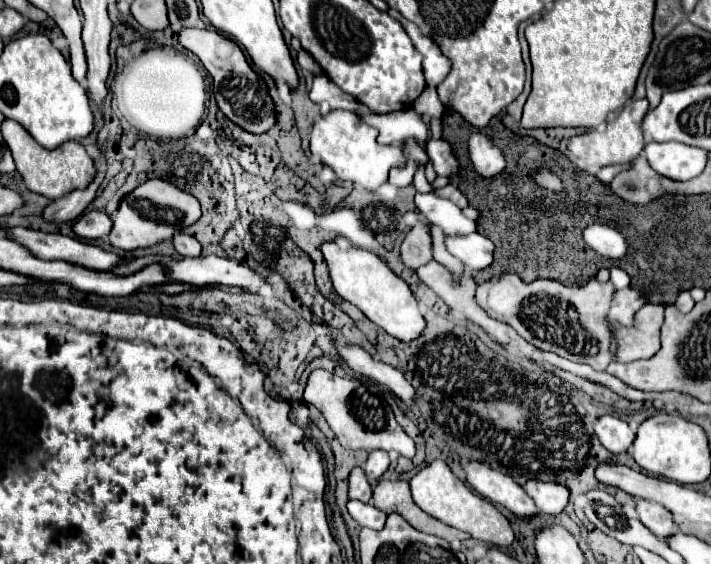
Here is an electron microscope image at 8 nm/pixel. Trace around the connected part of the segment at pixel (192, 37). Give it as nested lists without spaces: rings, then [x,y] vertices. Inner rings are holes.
[[[183,29],[179,33],[179,43],[191,53],[195,53],[205,65],[205,69],[209,71],[209,75],[213,77],[213,95],[215,95],[217,107],[229,121],[233,121],[235,125],[243,127],[253,135],[267,133],[277,123],[275,103],[269,95],[265,79],[253,71],[245,53],[239,49],[235,41],[211,29]]]

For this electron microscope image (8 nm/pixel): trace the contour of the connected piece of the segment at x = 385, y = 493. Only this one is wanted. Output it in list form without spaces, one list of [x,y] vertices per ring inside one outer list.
[[[379,481],[379,485],[373,489],[373,505],[385,513],[399,513],[417,531],[423,531],[447,541],[469,539],[467,533],[453,529],[437,521],[435,517],[427,515],[425,511],[421,511],[411,499],[407,481]]]

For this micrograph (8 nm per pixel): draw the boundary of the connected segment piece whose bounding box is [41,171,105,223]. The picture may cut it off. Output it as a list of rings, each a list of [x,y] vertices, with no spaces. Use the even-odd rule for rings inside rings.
[[[97,171],[97,177],[95,181],[91,183],[91,187],[87,189],[77,189],[77,191],[71,191],[69,195],[57,199],[57,201],[51,201],[45,209],[43,209],[43,219],[45,221],[57,221],[57,223],[71,223],[75,219],[79,219],[79,215],[85,211],[85,207],[93,201],[101,181],[103,181],[103,175],[105,171]]]

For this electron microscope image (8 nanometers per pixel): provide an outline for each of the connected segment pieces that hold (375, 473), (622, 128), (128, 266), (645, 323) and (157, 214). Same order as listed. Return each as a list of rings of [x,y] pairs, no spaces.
[[[371,451],[369,459],[365,461],[363,471],[365,471],[365,475],[367,475],[369,481],[377,481],[387,471],[387,467],[389,467],[389,455],[387,455],[387,451]]]
[[[639,99],[639,101],[631,101],[623,107],[623,111],[619,113],[619,117],[611,123],[607,123],[607,129],[603,133],[599,131],[587,131],[587,133],[579,133],[575,137],[569,139],[569,151],[573,155],[577,155],[579,159],[599,165],[599,167],[607,167],[607,165],[617,165],[617,163],[631,163],[645,147],[643,141],[643,131],[641,131],[641,121],[647,113],[647,99]]]
[[[217,255],[183,259],[183,261],[175,261],[171,257],[139,257],[139,259],[133,259],[133,261],[125,263],[125,265],[113,267],[111,271],[117,273],[117,275],[129,275],[129,273],[135,273],[135,271],[143,269],[145,265],[151,265],[151,263],[163,263],[167,267],[167,273],[173,279],[177,279],[181,283],[189,283],[189,285],[199,285],[199,287],[203,287],[203,285],[225,285],[225,287],[239,287],[239,289],[243,289],[247,293],[261,293],[261,287],[267,285],[267,277],[259,275],[247,263],[231,259],[231,257],[217,257]]]
[[[648,303],[640,309],[635,327],[619,327],[619,361],[629,363],[649,359],[659,351],[659,329],[663,325],[663,307]]]
[[[149,179],[129,195],[123,197],[119,211],[113,219],[113,229],[109,233],[109,243],[121,251],[135,251],[139,247],[153,247],[161,241],[173,239],[173,235],[201,217],[199,199],[177,189],[169,181]]]

